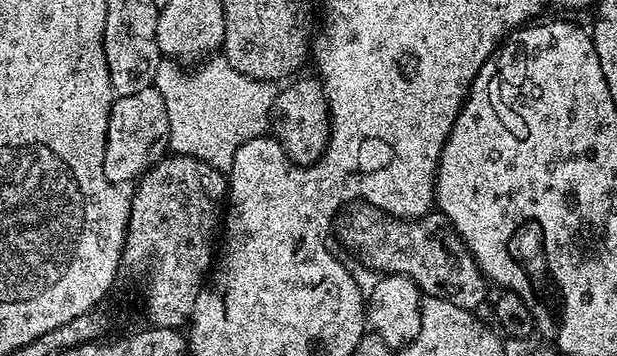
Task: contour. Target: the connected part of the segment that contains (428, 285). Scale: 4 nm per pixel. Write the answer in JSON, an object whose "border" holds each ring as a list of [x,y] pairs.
{"border":[[[358,201],[347,206],[336,219],[336,239],[343,243],[358,258],[361,266],[369,267],[375,273],[406,275],[413,279],[423,296],[431,299],[447,299],[460,309],[477,312],[478,306],[486,299],[488,280],[476,265],[472,253],[456,233],[456,229],[440,213],[431,213],[420,219],[401,219],[373,207],[367,201]]]}

